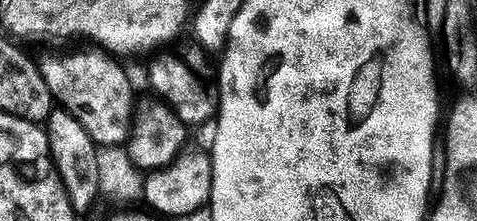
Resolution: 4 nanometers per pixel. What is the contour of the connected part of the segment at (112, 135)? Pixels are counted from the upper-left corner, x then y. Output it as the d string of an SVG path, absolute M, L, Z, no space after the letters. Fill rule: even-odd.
M102 50L75 52L72 56L47 56L38 61L45 86L49 86L52 101L64 108L93 138L96 146L120 147L126 145L133 117L137 111L135 88L114 55Z

